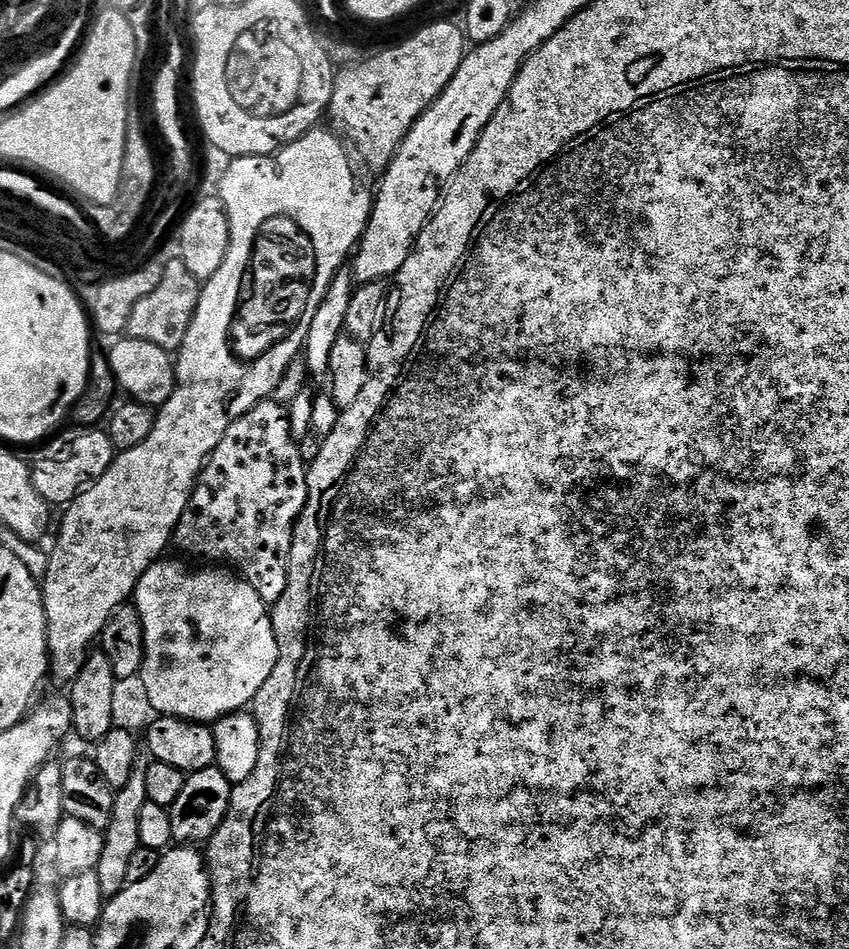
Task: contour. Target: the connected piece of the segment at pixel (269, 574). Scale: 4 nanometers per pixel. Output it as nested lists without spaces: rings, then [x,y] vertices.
[[[269,398],[242,414],[226,430],[196,479],[196,488],[176,527],[174,548],[181,552],[179,555],[193,556],[212,566],[227,566],[254,589],[264,604],[276,604],[288,585],[292,531],[308,501],[308,469],[306,460],[300,457],[300,449],[301,445],[291,438],[285,405]]]

